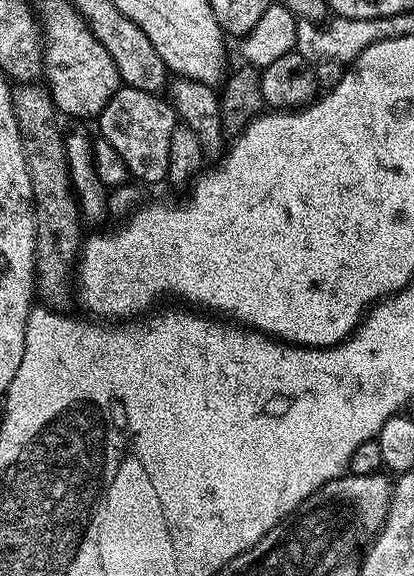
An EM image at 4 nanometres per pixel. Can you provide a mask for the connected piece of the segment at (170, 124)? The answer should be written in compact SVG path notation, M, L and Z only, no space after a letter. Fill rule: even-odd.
M121 87L106 103L98 118L99 136L110 143L118 155L122 155L129 174L148 185L169 176L170 135L174 135L174 127L178 123L176 110L162 98L155 93Z

